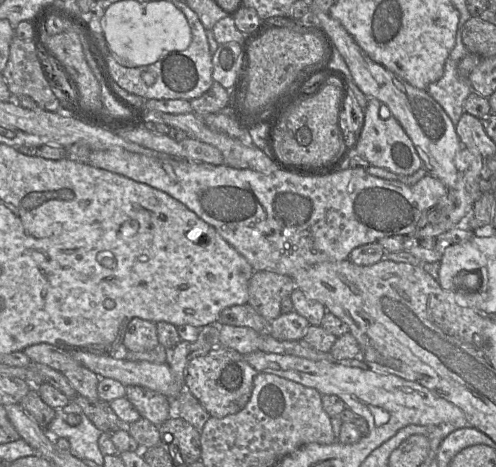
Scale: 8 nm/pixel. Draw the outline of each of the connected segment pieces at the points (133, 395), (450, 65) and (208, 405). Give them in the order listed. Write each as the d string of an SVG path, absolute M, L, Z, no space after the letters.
M129 385L125 389L127 399L141 417L158 427L170 418L171 407L165 395L141 386Z
M458 28L455 46L445 62L443 76L429 84L426 89L445 110L455 126L464 113L464 101L473 91L468 79L461 77L458 73L459 61L469 53L461 33L462 31Z
M218 346L204 356L193 358L186 367L185 388L211 417L224 418L241 411L249 401L254 377L258 374L239 352Z

